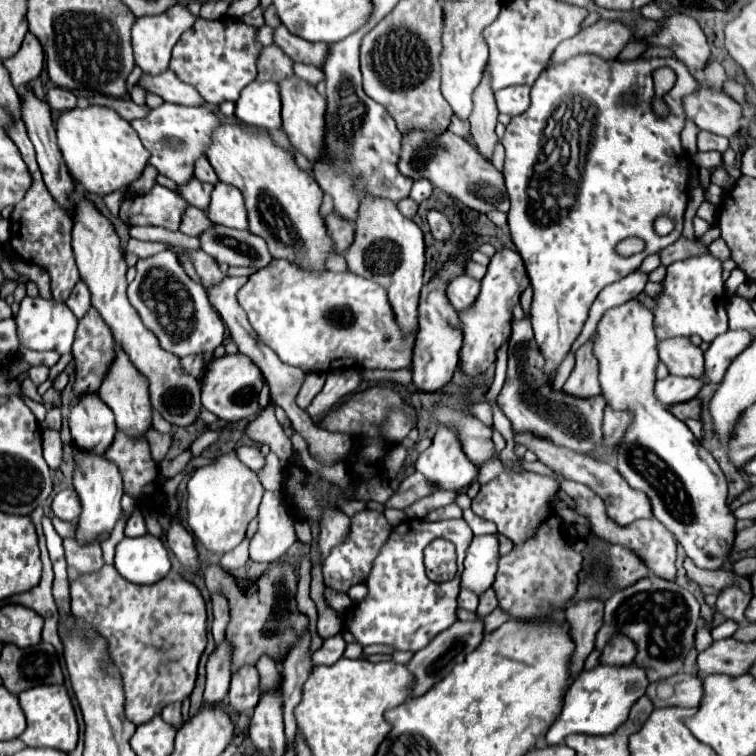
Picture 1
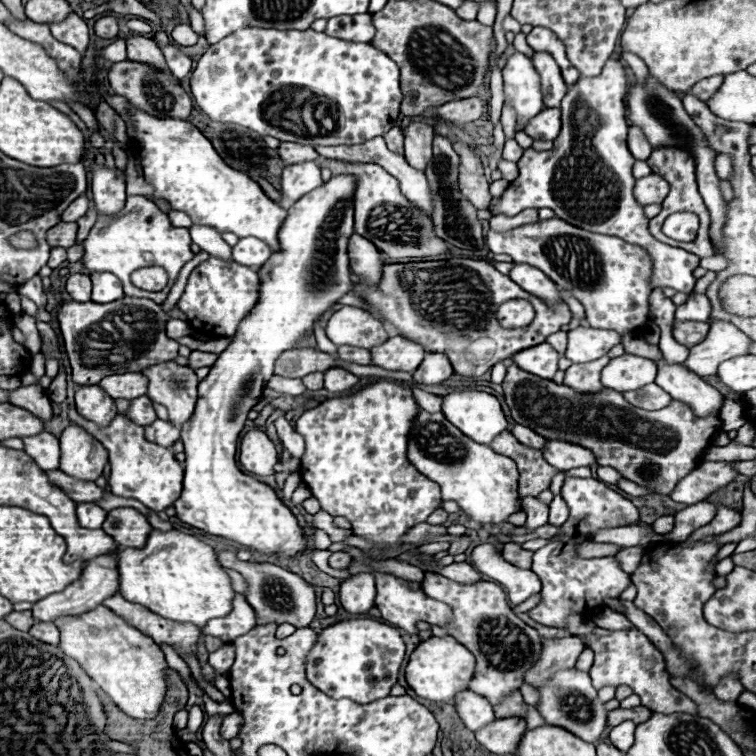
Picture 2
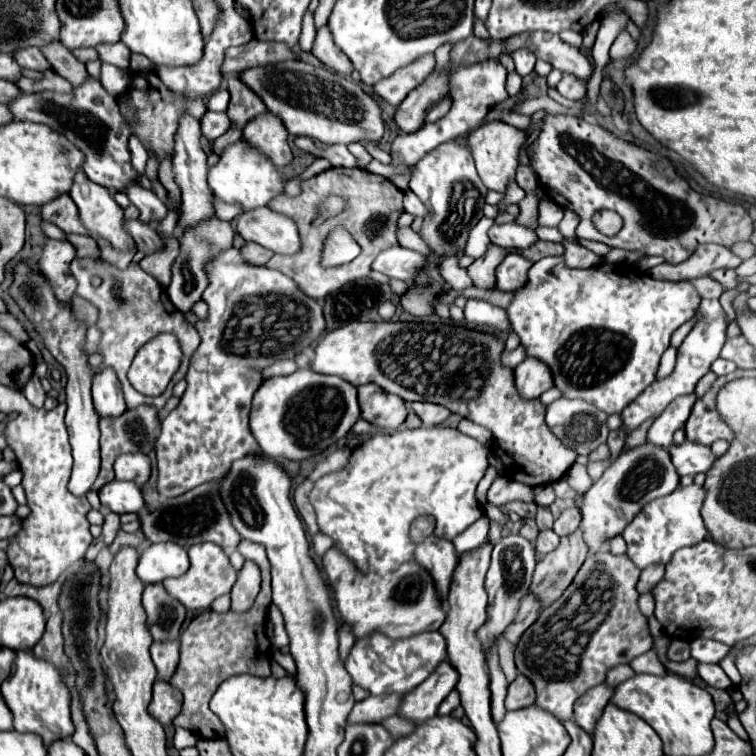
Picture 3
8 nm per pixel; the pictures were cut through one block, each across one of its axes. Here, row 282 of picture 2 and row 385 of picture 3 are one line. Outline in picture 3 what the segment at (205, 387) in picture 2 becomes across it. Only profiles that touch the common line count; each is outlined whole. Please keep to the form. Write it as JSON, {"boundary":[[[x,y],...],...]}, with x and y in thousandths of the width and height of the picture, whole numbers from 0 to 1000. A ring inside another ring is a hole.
{"boundary":[[[394,489],[384,497],[360,497],[344,508],[331,545],[331,571],[352,603],[402,608],[452,582],[474,553],[476,540],[466,508],[415,489]]]}

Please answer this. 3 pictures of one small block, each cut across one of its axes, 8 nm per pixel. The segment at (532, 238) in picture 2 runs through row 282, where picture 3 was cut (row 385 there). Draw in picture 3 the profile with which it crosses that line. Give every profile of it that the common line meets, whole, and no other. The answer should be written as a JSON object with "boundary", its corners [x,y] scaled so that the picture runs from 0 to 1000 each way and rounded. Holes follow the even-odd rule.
{"boundary":[[[738,339],[717,341],[701,354],[696,376],[677,386],[677,399],[669,413],[698,471],[709,471],[728,484],[733,508],[749,526],[770,526],[802,548],[820,548],[865,505],[873,474],[886,458],[889,439],[918,418],[923,402],[926,389],[913,373],[865,370],[831,349],[796,347],[778,357],[765,357],[749,352],[746,341]]]}

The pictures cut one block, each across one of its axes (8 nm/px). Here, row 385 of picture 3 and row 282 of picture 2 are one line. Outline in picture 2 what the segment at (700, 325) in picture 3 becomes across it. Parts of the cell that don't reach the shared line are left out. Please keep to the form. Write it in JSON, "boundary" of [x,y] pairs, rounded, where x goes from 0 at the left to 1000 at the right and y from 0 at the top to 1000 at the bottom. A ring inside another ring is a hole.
{"boundary":[[[810,77],[802,82],[794,101],[767,103],[759,114],[754,114],[741,138],[743,172],[733,185],[733,196],[720,201],[709,201],[704,196],[693,198],[690,209],[685,212],[688,233],[675,241],[675,246],[659,262],[661,270],[653,280],[683,286],[696,275],[730,275],[733,283],[751,296],[780,307],[817,312],[833,323],[849,325],[857,331],[865,347],[860,378],[884,378],[913,389],[921,376],[918,357],[923,354],[926,341],[862,315],[857,307],[857,288],[852,288],[852,278],[836,257],[836,220],[841,212],[828,193],[833,169],[825,148],[828,122],[828,93],[817,79]]]}

